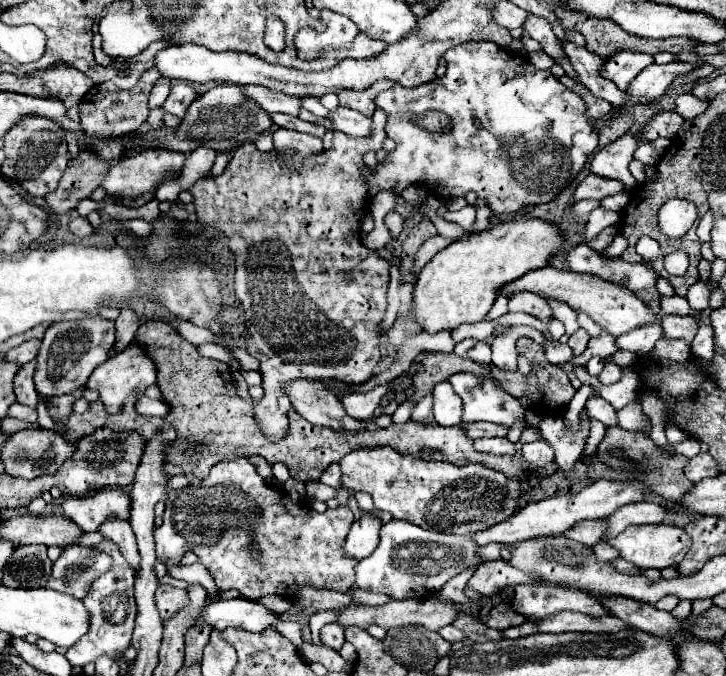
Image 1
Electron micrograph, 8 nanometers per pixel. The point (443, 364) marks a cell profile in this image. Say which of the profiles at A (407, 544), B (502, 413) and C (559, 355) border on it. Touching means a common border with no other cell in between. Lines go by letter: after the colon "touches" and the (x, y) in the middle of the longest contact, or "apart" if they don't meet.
A: apart
B: touches (471, 373)
C: apart

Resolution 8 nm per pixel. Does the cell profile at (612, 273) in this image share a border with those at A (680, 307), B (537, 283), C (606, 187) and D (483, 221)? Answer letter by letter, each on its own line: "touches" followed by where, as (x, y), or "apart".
A: touches (659, 304)
B: touches (615, 283)
C: apart
D: apart

